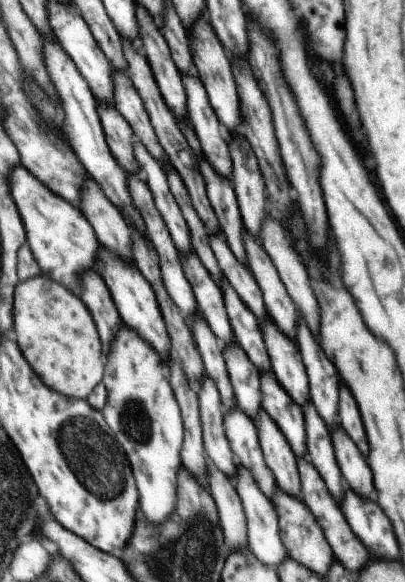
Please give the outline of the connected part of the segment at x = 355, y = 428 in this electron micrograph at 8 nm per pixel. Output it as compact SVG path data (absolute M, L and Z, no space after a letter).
M341 387L341 415L339 415L339 425L346 431L346 434L351 437L351 441L357 445L359 453L363 457L367 457L367 441L365 441L365 431L363 431L363 425L361 425L361 417L359 417L359 411L355 407L355 401L351 397L351 393L347 389Z

